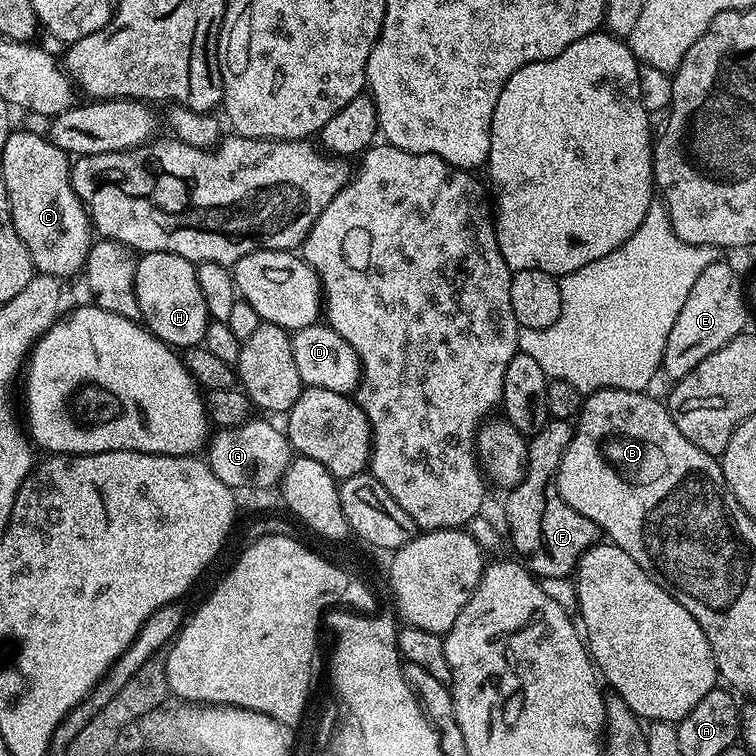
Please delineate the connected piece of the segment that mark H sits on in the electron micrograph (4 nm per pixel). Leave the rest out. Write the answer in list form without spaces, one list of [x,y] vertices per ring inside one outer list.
[[[146,252],[135,261],[134,287],[143,323],[153,336],[176,350],[199,345],[210,325],[202,290],[198,290],[196,264],[169,252]]]

